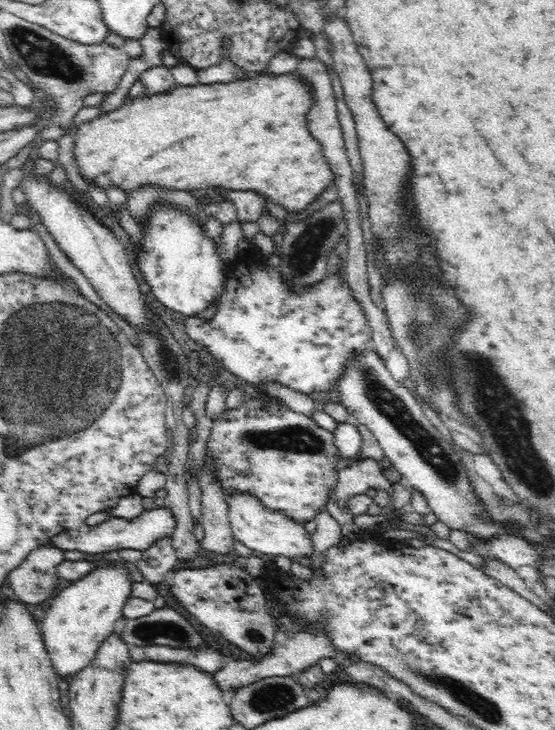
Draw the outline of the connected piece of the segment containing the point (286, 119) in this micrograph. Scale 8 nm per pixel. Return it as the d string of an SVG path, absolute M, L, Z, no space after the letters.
M296 73L256 74L226 84L182 85L168 96L144 96L142 100L126 102L120 110L84 124L74 136L74 156L84 180L104 189L116 186L128 194L142 185L152 185L172 190L198 190L202 194L220 187L256 192L268 202L298 213L326 188L334 186L334 176L322 154L322 145L306 127L306 112L310 106L310 87Z

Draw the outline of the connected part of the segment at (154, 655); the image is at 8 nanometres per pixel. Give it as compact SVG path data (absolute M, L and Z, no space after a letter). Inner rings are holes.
M134 646L129 647L132 661L155 661L160 663L192 664L200 671L212 674L226 666L224 654L212 647L193 649L171 646Z

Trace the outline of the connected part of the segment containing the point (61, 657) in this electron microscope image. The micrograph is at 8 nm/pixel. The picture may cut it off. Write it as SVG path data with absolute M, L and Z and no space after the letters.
M100 567L72 582L49 600L50 610L40 622L40 630L52 667L60 678L90 666L99 643L108 634L119 633L125 618L122 608L132 598L132 582L135 582L134 578L125 567Z

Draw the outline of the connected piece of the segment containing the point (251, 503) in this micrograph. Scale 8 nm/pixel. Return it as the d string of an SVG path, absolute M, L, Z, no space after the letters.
M224 488L224 490L224 501L228 503L229 508L230 529L237 540L257 555L263 554L271 558L284 556L284 558L294 560L300 556L306 558L306 554L314 554L311 534L301 524L290 519L286 512L270 511L268 506L264 506L261 500L249 494L249 491L237 491L235 488Z

